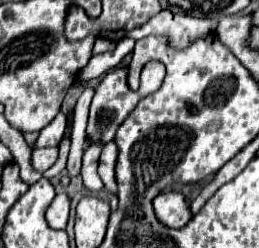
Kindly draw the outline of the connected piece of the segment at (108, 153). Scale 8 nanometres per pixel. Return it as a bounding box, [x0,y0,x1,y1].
[98,141,118,193]

